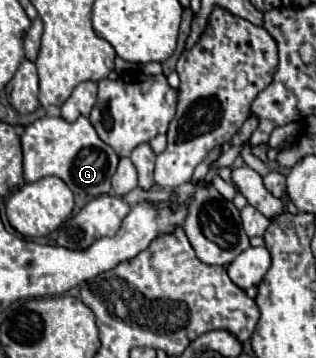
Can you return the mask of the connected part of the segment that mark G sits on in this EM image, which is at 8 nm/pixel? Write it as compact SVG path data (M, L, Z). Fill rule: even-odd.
M41 117L25 129L20 141L25 181L39 181L55 175L63 179L75 195L97 197L111 193L111 177L117 169L119 157L107 143L99 139L87 117L79 117L73 123L67 123L63 117Z

